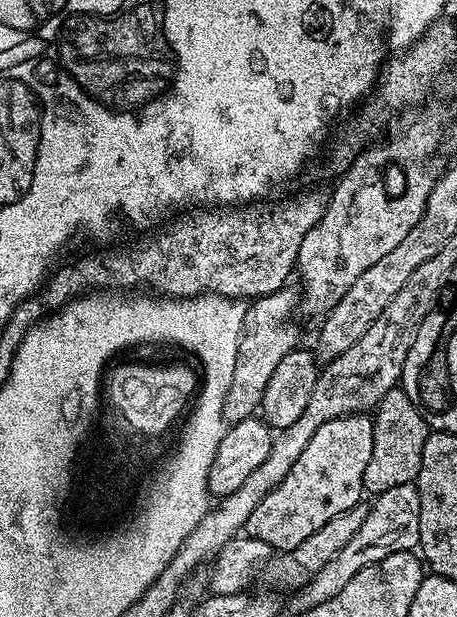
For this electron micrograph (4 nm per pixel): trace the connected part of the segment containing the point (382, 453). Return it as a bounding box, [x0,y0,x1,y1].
[363,386,431,494]

